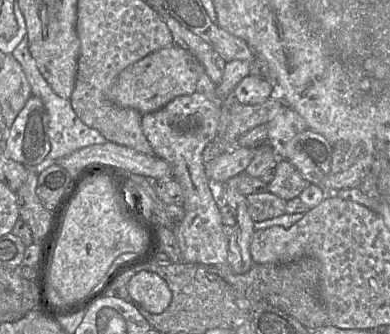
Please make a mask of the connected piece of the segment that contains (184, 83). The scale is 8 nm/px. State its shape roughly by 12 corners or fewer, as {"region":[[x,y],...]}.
{"region":[[171,46],[126,67],[110,99],[142,115],[196,92],[203,66]]}

